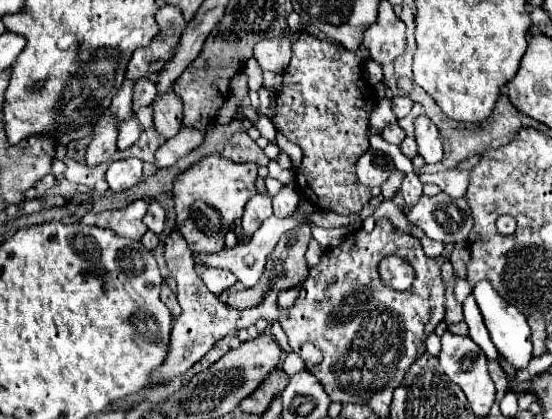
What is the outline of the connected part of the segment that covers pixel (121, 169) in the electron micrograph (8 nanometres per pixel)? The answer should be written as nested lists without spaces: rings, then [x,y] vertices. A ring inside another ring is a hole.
[[[121,159],[113,161],[105,173],[107,183],[113,191],[125,191],[131,189],[141,181],[141,167],[143,163],[139,159]]]

